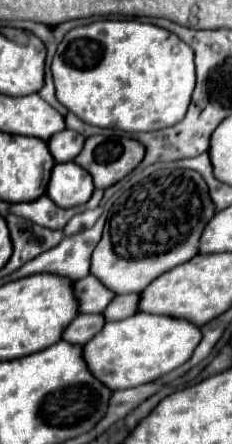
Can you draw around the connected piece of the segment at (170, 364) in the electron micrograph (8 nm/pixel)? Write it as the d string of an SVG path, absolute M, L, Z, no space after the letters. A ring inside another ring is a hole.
M140 312L124 320L106 322L104 330L84 346L84 360L92 374L110 386L110 390L124 390L158 380L182 366L198 344L200 328L190 320Z

